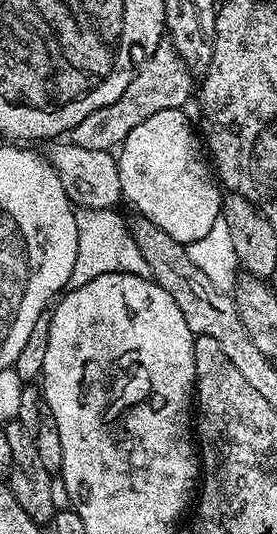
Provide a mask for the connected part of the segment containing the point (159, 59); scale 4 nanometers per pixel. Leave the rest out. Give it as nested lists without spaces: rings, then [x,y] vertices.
[[[162,42],[145,59],[147,60],[144,66],[133,73],[130,85],[117,102],[102,107],[101,110],[94,110],[93,114],[88,114],[78,126],[72,128],[68,134],[71,143],[85,147],[86,150],[111,151],[119,147],[126,135],[146,118],[150,118],[150,115],[160,110],[176,109],[187,105],[193,77],[171,44]]]

